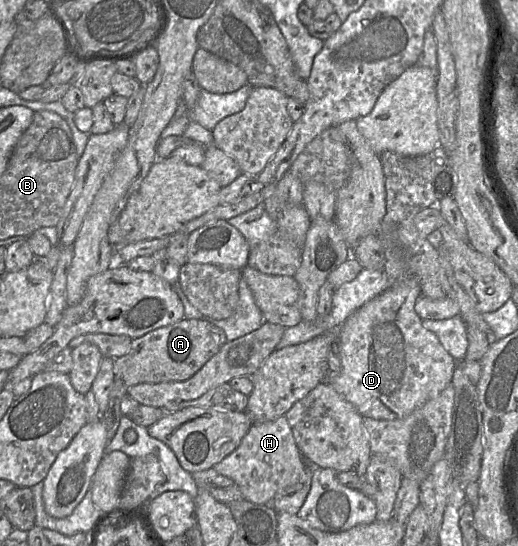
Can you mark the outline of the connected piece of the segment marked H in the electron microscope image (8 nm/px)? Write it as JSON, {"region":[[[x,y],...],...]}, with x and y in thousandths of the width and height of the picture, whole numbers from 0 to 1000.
{"region":[[[550,760],[506,775],[486,775],[463,815],[413,852],[427,870],[448,877],[469,912],[502,925],[521,925],[535,903],[562,905],[591,881],[593,846],[579,828]]]}

